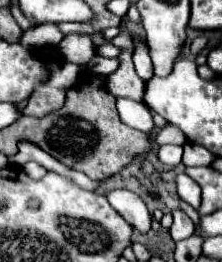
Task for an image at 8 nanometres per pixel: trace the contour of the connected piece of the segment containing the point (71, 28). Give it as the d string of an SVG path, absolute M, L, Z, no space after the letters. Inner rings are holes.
M90 22L60 23L58 24L58 28L64 35L72 33L72 32L86 32L86 34L91 36L94 32L94 29Z

